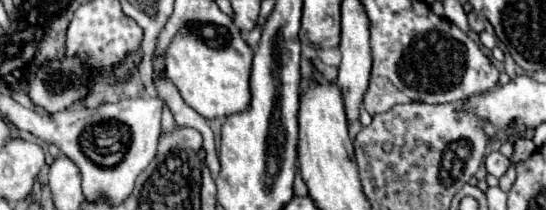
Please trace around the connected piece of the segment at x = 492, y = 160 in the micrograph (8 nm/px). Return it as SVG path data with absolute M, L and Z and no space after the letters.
M500 151L490 153L490 155L486 157L486 169L488 169L488 173L494 175L494 177L502 177L502 175L508 171L508 167L510 167L510 159L506 159Z

